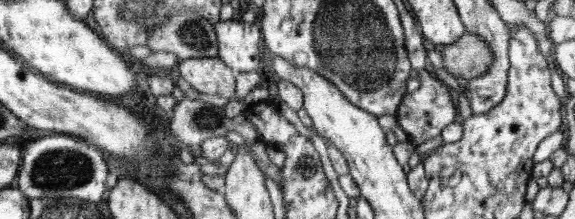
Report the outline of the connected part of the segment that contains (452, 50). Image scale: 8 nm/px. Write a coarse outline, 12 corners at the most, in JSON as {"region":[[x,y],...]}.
{"region":[[465,31],[441,51],[455,78],[485,76],[495,54]]}

